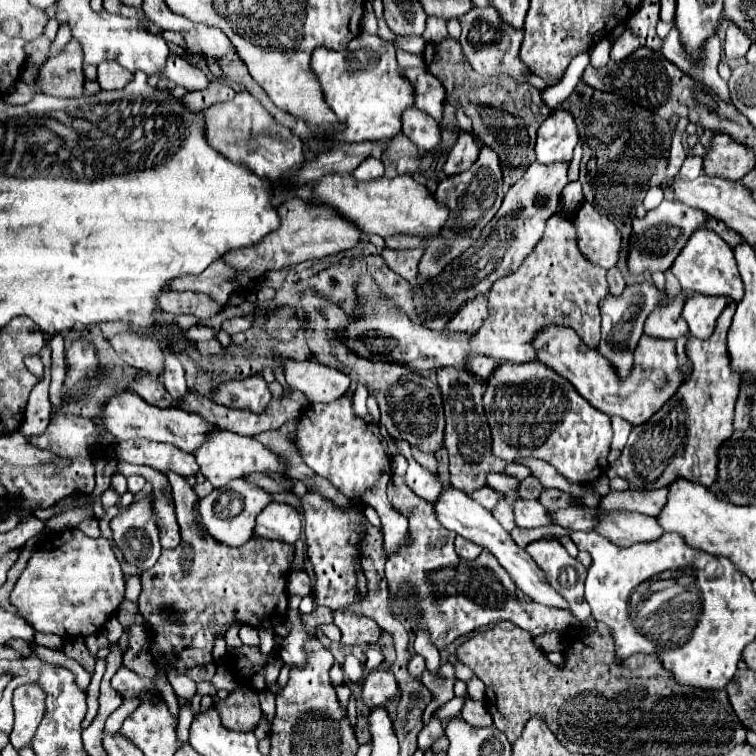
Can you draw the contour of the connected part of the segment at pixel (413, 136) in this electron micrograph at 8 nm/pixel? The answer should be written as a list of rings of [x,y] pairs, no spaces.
[[[407,108],[403,112],[403,130],[401,130],[421,152],[431,152],[441,140],[439,124],[417,108]]]

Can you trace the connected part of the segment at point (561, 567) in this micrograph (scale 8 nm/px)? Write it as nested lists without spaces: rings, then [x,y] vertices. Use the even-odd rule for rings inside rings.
[[[537,540],[525,550],[545,572],[549,584],[569,602],[569,610],[579,620],[587,620],[591,616],[591,608],[583,596],[583,582],[587,576],[585,566],[571,558],[557,540]]]

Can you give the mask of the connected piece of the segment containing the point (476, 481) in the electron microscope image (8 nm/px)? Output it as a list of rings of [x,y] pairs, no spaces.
[[[439,368],[437,382],[443,394],[443,406],[445,406],[445,418],[447,418],[445,448],[449,452],[451,484],[463,492],[479,490],[485,486],[487,472],[491,470],[501,472],[507,466],[505,460],[499,460],[491,454],[487,414],[481,406],[481,396],[487,388],[487,382],[481,378],[475,378],[473,374],[461,368]]]

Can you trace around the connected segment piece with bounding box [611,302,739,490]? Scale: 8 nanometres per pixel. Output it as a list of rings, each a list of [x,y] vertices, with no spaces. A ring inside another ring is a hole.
[[[735,302],[725,308],[709,340],[697,342],[689,336],[685,354],[693,362],[693,374],[679,392],[649,422],[635,426],[621,456],[611,468],[611,478],[619,476],[641,490],[665,488],[673,480],[685,478],[701,486],[713,486],[717,478],[719,446],[733,434],[733,410],[739,394],[739,378],[729,368],[727,330],[735,312]]]

